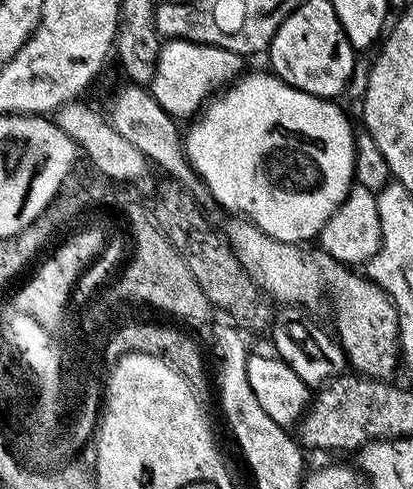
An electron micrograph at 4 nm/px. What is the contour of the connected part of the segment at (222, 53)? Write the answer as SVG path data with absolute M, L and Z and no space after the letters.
M182 38L166 41L151 83L152 96L174 120L192 119L210 101L214 91L232 83L242 73L241 62L242 55L227 52L227 48L184 42Z

